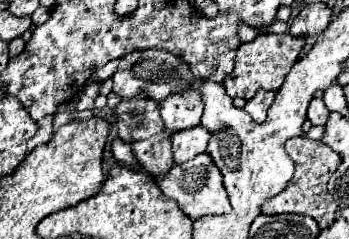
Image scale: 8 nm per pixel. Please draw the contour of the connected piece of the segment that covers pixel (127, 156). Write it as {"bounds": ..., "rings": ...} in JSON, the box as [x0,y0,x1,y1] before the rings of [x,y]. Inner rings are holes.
{"bounds":[110,137,136,165],"rings":[[[116,137],[116,139],[110,143],[110,149],[112,149],[114,157],[116,157],[120,163],[124,163],[124,165],[130,165],[130,163],[136,161],[136,157],[134,157],[130,145],[124,143],[120,137]]]}

